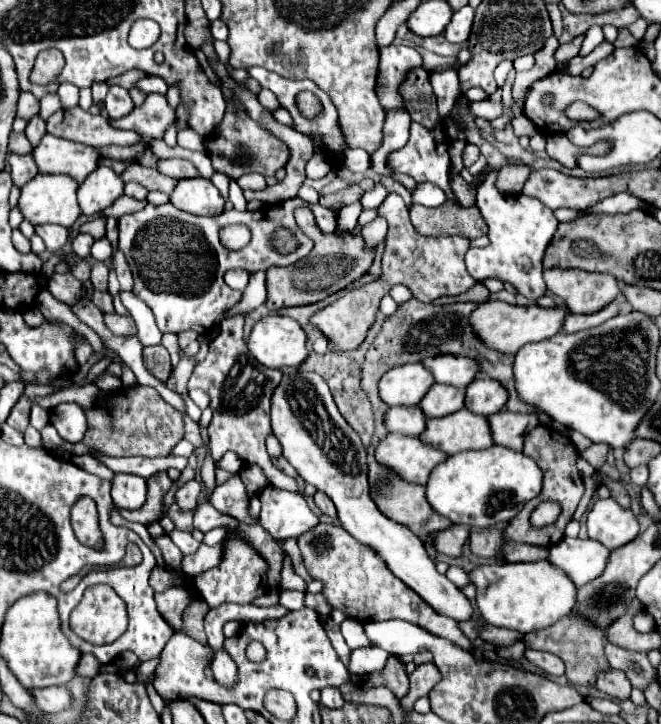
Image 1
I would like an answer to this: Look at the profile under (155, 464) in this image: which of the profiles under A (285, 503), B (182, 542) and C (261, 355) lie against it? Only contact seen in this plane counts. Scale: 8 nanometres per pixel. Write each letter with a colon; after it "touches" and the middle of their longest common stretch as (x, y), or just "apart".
A: apart
B: apart
C: apart

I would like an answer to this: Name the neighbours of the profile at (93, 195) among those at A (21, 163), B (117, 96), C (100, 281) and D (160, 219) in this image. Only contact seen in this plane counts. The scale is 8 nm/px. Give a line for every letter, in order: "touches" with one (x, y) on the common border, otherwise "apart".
A: apart
B: apart
C: apart
D: apart

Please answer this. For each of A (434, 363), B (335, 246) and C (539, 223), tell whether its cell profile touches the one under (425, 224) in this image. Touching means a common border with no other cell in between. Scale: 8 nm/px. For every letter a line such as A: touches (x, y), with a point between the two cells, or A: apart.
A: apart
B: apart
C: touches (482, 218)

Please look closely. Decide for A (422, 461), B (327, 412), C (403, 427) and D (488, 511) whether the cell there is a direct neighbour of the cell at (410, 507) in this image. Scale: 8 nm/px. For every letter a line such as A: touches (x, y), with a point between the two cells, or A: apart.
A: touches (398, 473)
B: touches (382, 511)
C: apart
D: touches (433, 508)

